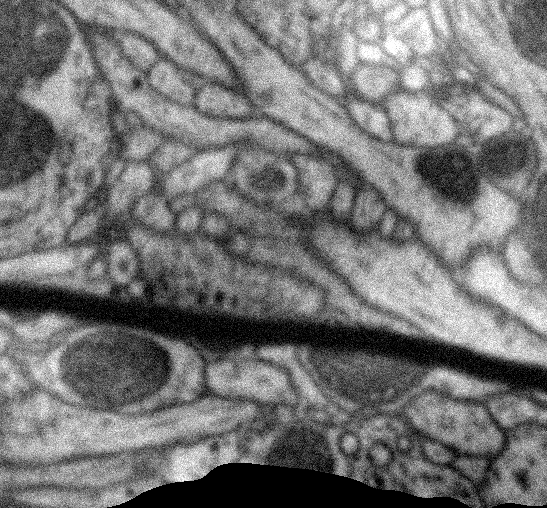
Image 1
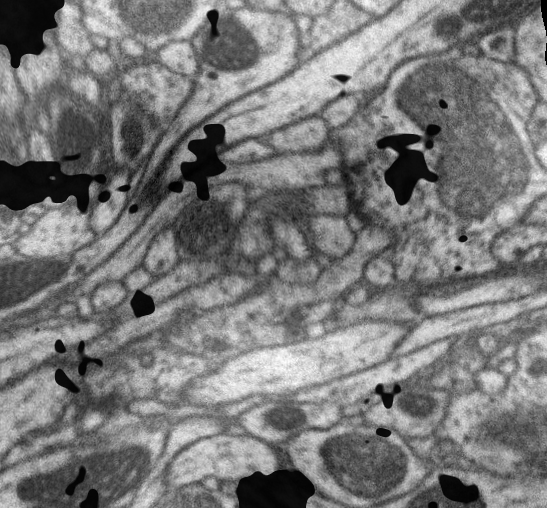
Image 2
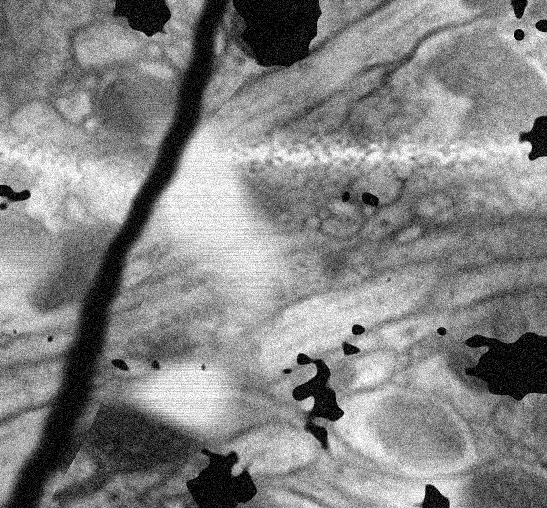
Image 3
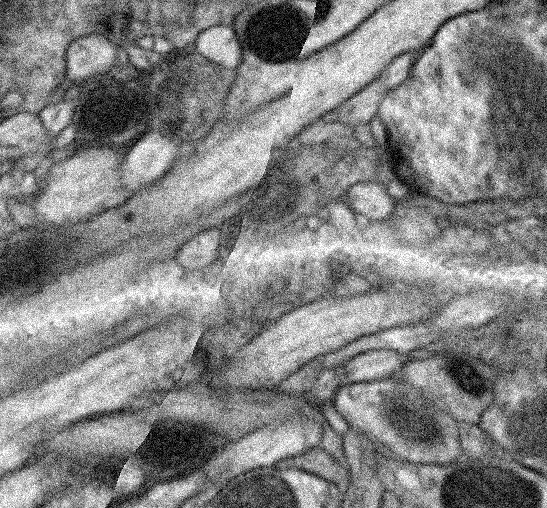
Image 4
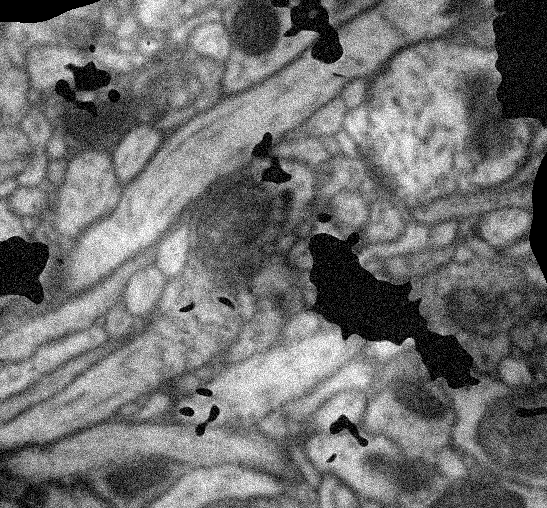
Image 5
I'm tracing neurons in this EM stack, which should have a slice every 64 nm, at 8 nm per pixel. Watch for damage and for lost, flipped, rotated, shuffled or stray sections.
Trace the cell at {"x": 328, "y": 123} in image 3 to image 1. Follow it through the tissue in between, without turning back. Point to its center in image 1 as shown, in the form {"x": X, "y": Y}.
{"x": 165, "y": 78}

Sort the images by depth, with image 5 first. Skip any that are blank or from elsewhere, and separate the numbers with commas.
5, 4, 3, 2, 1

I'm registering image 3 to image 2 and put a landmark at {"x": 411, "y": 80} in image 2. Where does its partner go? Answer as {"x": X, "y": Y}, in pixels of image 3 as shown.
{"x": 439, "y": 49}

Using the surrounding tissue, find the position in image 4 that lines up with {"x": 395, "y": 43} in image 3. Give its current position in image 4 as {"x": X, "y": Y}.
{"x": 418, "y": 27}

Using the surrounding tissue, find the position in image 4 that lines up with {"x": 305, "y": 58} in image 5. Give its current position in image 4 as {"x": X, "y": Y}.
{"x": 362, "y": 30}

